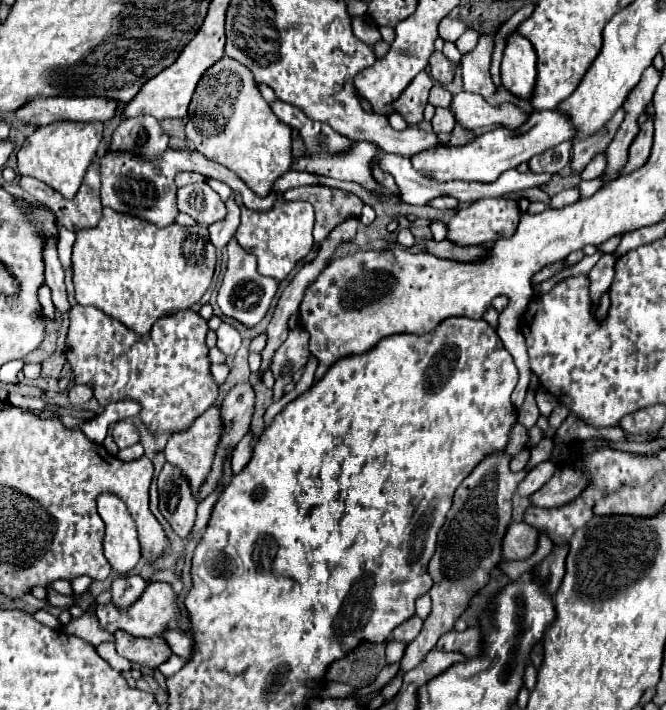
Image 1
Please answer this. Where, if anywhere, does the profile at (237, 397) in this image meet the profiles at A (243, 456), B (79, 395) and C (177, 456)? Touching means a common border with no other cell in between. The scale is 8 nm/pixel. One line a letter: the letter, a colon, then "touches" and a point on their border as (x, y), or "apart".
A: touches (236, 444)
B: apart
C: touches (214, 452)

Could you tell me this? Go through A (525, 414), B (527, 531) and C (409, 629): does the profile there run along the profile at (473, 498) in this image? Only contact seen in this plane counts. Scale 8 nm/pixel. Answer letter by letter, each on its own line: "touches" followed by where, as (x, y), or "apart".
A: touches (522, 425)
B: touches (503, 538)
C: touches (417, 634)

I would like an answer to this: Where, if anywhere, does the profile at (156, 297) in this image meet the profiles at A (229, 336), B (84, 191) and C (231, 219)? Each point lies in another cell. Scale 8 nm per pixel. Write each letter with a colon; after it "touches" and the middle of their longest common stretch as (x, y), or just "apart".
A: apart
B: touches (93, 226)
C: touches (210, 239)

